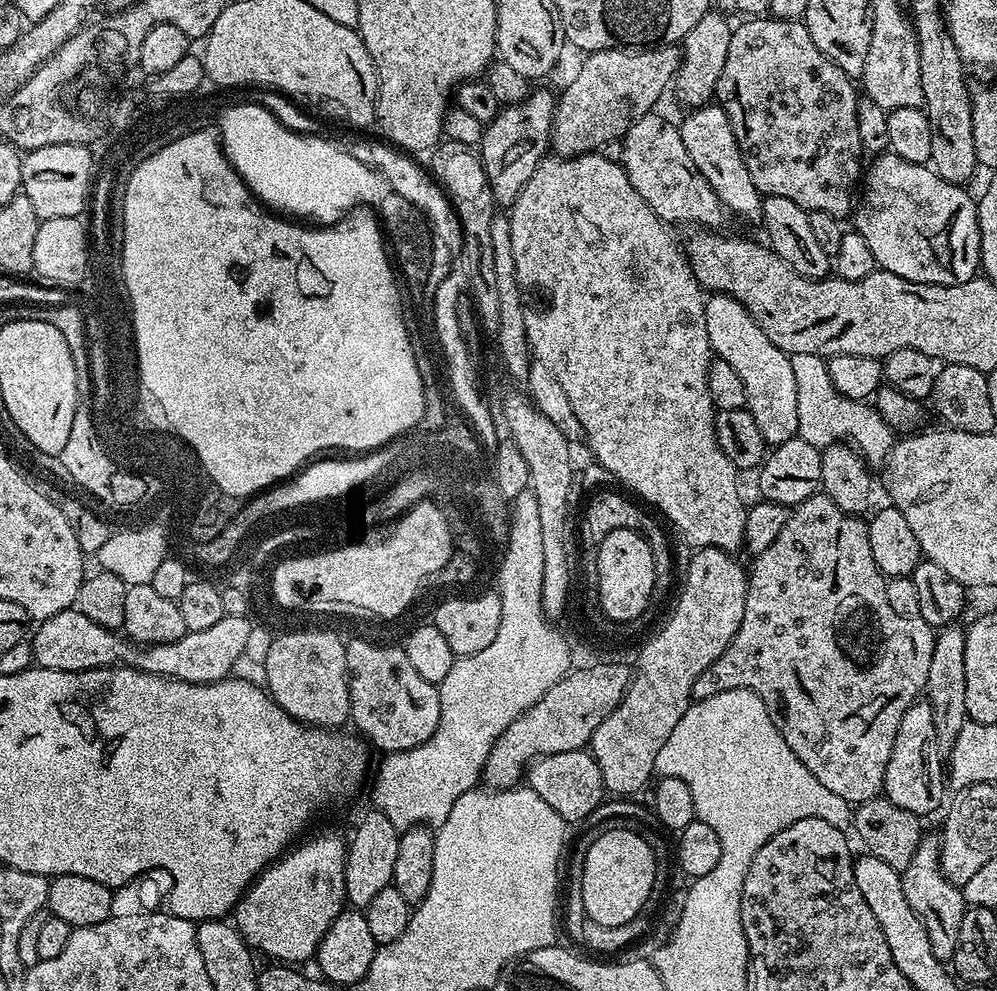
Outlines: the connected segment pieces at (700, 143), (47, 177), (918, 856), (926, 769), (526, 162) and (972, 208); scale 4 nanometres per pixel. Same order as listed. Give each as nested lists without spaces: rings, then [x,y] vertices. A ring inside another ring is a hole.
[[[716,102],[693,108],[687,114],[689,116],[678,125],[678,131],[682,146],[688,153],[688,162],[696,167],[702,178],[706,178],[706,182],[710,182],[714,194],[718,194],[721,204],[729,213],[737,212],[744,220],[756,220],[760,216],[762,194],[754,186],[750,170],[746,170],[730,118]]]
[[[55,144],[23,153],[20,183],[22,195],[30,198],[30,206],[34,206],[34,214],[38,214],[41,220],[70,218],[84,212],[80,204],[90,200],[88,187],[92,188],[94,184],[92,150],[82,144]]]
[[[921,835],[918,850],[914,850],[914,858],[910,858],[910,866],[900,873],[902,894],[906,894],[906,902],[910,902],[910,910],[918,914],[922,926],[926,926],[926,935],[930,937],[930,946],[934,950],[934,958],[951,961],[954,950],[958,946],[958,930],[962,926],[962,918],[966,911],[964,893],[949,880],[940,865],[941,837]]]
[[[917,702],[910,705],[906,714],[902,714],[902,722],[890,750],[890,762],[886,762],[883,795],[894,802],[894,806],[902,806],[902,810],[910,810],[915,816],[927,818],[931,812],[941,811],[946,800],[944,788],[946,764],[934,734],[934,710],[927,702]]]
[[[540,88],[529,91],[527,97],[519,104],[510,104],[501,107],[497,116],[483,127],[482,137],[478,143],[481,156],[491,156],[496,163],[492,165],[489,180],[494,190],[500,184],[508,184],[511,180],[523,182],[534,174],[550,148],[552,138],[552,120],[556,116],[557,97],[551,96],[546,89]],[[516,148],[516,156],[512,153]]]
[[[889,150],[877,155],[872,169],[862,180],[864,193],[859,193],[854,208],[854,230],[866,238],[877,265],[898,278],[923,284],[961,284],[973,279],[981,271],[980,223],[976,213],[978,204],[967,187],[946,182],[928,164],[911,164],[906,158]]]

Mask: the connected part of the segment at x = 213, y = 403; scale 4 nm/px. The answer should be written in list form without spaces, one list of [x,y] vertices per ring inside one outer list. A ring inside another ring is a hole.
[[[186,134],[179,141],[171,142],[170,146],[164,148],[164,152],[151,155],[152,160],[148,160],[143,167],[134,171],[130,177],[127,202],[128,276],[136,286],[136,329],[140,336],[144,336],[144,377],[147,378],[147,384],[152,384],[152,388],[160,392],[162,406],[168,408],[168,414],[176,416],[180,424],[184,424],[184,432],[192,432],[192,444],[195,448],[200,448],[209,470],[214,474],[214,479],[220,480],[220,484],[224,484],[228,492],[241,495],[244,492],[252,492],[253,489],[258,489],[269,482],[285,481],[300,472],[309,461],[318,457],[318,449],[324,448],[324,444],[352,444],[352,448],[364,448],[364,444],[376,444],[379,440],[384,440],[384,436],[392,436],[392,432],[400,432],[400,428],[408,428],[408,424],[412,424],[412,420],[420,416],[420,380],[416,380],[418,364],[412,364],[418,357],[418,352],[412,349],[412,340],[408,337],[408,324],[404,321],[404,308],[400,305],[402,288],[398,283],[398,276],[394,271],[389,249],[386,247],[381,225],[375,219],[365,218],[359,227],[347,228],[341,232],[300,232],[297,228],[288,228],[288,224],[276,224],[276,220],[268,220],[268,216],[261,214],[260,208],[256,208],[249,193],[244,191],[244,188],[240,188],[239,181],[236,180],[237,175],[228,172],[227,166],[217,156],[216,138],[211,134],[197,136]]]

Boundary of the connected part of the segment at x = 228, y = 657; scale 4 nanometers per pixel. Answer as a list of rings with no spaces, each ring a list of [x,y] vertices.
[[[74,606],[39,621],[30,636],[32,658],[35,667],[62,670],[63,672],[89,672],[92,668],[127,665],[155,676],[168,676],[191,684],[209,684],[232,676],[234,661],[244,655],[246,638],[253,621],[248,616],[234,618],[224,615],[214,626],[197,632],[185,631],[182,638],[169,644],[137,646],[129,642],[119,631],[90,622]]]

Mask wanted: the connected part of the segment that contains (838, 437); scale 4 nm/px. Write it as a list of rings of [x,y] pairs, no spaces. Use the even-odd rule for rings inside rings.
[[[794,354],[791,358],[794,366],[794,386],[798,386],[799,439],[810,442],[810,446],[821,450],[831,444],[851,442],[865,460],[876,466],[883,465],[892,450],[894,430],[880,417],[875,407],[871,403],[851,400],[838,394],[838,390],[834,390],[834,382],[830,382],[825,357]]]

